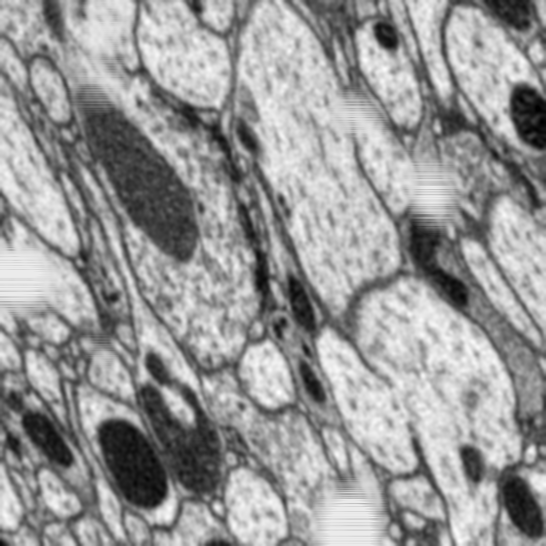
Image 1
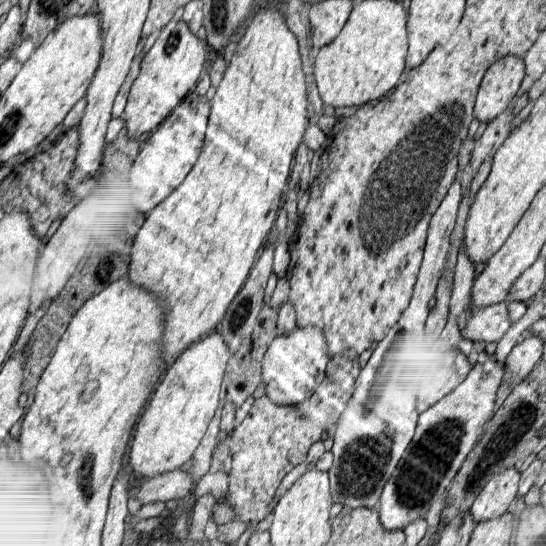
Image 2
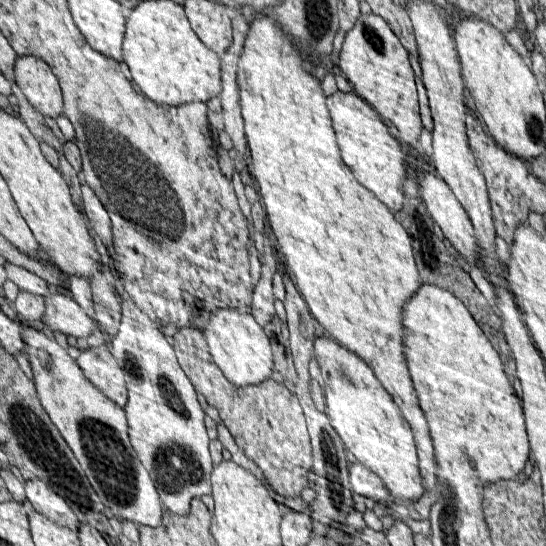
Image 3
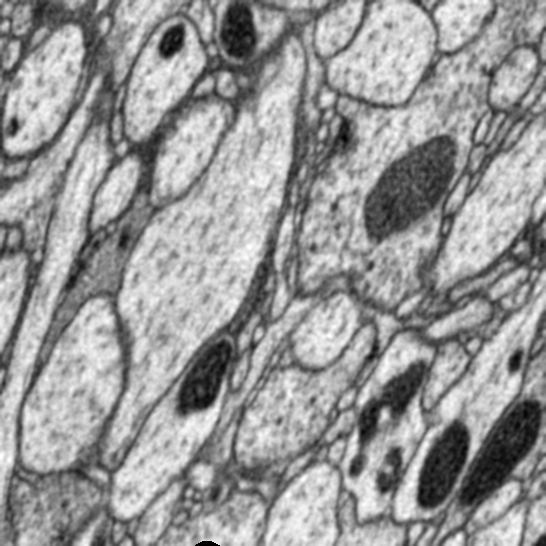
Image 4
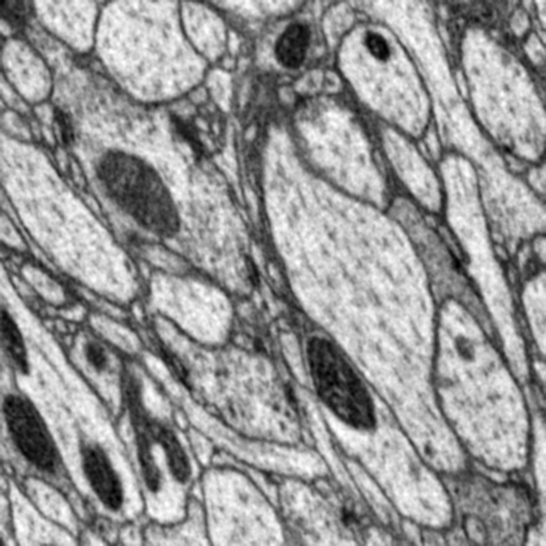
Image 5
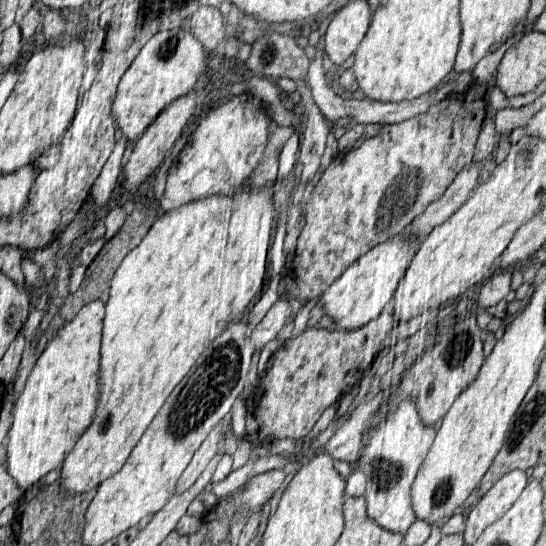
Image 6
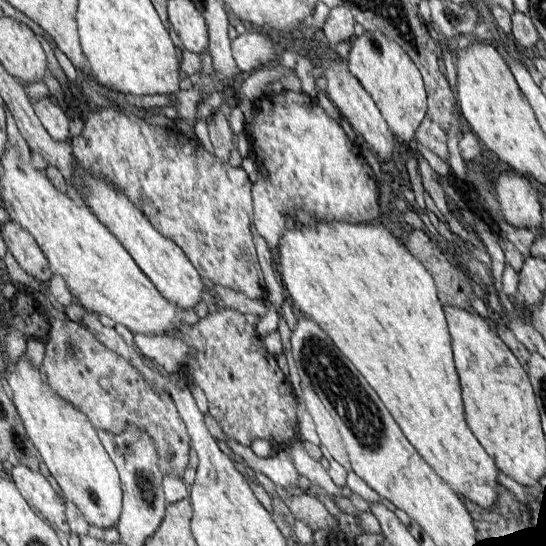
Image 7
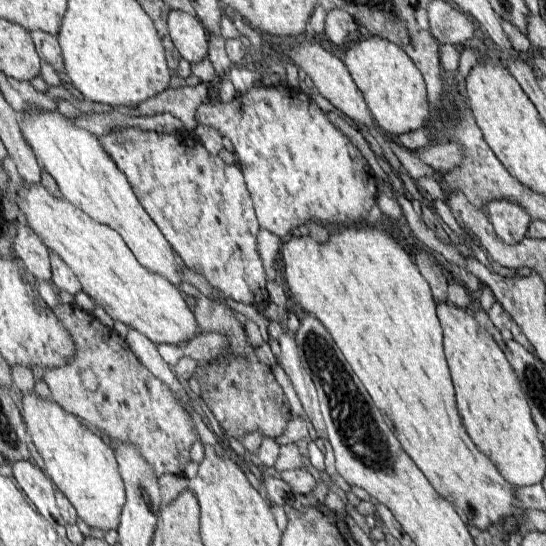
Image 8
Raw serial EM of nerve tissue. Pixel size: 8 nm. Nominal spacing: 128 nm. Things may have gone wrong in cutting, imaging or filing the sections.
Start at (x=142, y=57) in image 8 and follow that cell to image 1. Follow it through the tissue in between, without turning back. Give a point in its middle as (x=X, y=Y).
(x=183, y=56)

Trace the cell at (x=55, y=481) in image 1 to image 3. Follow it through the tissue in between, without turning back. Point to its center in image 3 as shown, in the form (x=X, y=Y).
(x=45, y=499)

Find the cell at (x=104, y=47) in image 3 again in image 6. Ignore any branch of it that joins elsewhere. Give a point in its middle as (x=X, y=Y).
(x=492, y=5)

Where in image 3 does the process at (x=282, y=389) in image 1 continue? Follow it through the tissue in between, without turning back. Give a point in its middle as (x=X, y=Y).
(x=241, y=347)

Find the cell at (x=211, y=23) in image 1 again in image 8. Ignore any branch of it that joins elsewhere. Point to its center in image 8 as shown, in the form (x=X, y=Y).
(x=192, y=39)

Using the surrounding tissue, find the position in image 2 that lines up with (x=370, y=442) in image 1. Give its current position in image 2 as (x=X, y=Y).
(x=183, y=438)

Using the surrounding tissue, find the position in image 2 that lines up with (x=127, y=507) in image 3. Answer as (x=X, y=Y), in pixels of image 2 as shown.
(x=420, y=507)

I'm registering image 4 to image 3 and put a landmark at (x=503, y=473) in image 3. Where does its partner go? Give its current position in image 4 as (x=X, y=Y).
(x=42, y=473)

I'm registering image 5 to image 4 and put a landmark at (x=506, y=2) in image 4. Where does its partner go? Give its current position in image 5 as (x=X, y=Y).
(x=39, y=2)

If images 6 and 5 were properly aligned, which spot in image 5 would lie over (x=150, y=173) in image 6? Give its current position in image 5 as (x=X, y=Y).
(x=395, y=173)

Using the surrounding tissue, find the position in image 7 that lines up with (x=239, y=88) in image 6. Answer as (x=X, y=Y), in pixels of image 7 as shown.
(x=307, y=87)

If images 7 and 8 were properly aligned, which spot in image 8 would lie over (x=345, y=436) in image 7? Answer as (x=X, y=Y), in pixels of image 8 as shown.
(x=342, y=438)

